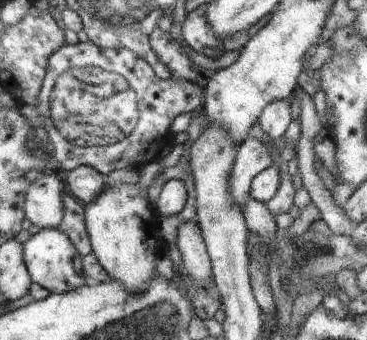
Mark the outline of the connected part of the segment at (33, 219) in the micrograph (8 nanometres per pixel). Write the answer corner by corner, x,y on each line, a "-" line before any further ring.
56,169
51,173
44,174
37,178
37,181
31,185
25,201
25,211
28,215
28,221
42,228
60,228
65,219
65,185
57,177

